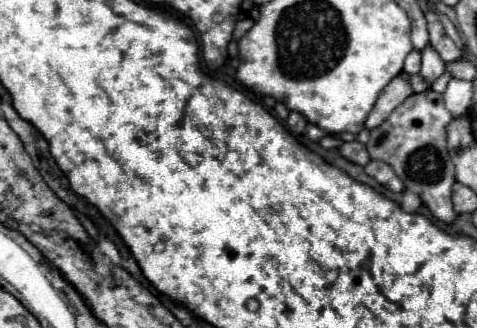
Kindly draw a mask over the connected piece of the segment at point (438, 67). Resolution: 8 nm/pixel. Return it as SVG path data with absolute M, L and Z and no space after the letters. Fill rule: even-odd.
M427 46L423 52L421 52L421 76L425 78L425 82L433 84L441 74L445 72L445 62L439 58L439 54Z

